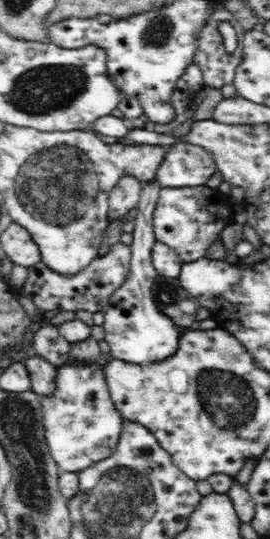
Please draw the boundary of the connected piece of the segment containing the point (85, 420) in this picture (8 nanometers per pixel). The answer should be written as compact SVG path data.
M94 362L76 363L75 365L57 367L56 391L49 398L40 397L43 408L45 440L49 453L53 456L59 469L65 472L78 472L94 463L113 455L123 429L123 418L115 408L105 379L105 367L97 366Z

